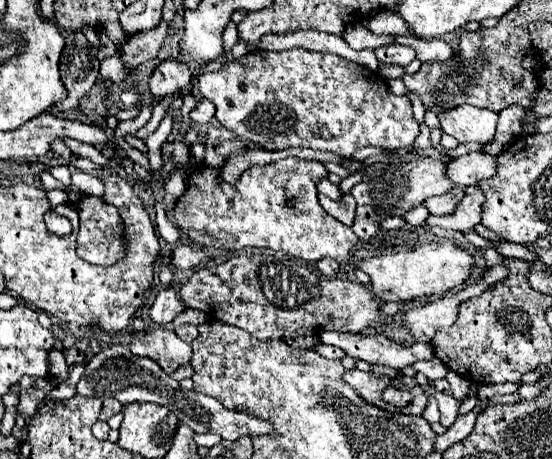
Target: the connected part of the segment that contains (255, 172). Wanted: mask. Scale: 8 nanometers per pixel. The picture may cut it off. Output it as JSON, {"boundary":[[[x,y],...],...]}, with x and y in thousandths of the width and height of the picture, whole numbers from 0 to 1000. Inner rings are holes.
{"boundary":[[[406,305],[391,322],[391,336],[406,349],[399,366],[384,366],[377,357],[359,357],[348,366],[341,379],[341,410],[337,418],[319,436],[315,449],[315,479],[322,497],[337,510],[348,536],[359,540],[402,540],[402,545],[435,545],[446,536],[467,536],[467,540],[493,540],[500,549],[518,549],[536,562],[551,566],[583,566],[583,562],[601,562],[616,575],[634,571],[638,540],[650,525],[649,516],[638,505],[638,492],[620,488],[616,479],[601,475],[576,440],[576,414],[572,401],[594,383],[594,370],[583,353],[558,353],[543,344],[514,344],[482,362],[453,362],[442,370],[431,388],[431,397],[417,401],[402,388],[402,370],[413,353],[417,340],[442,336],[449,318],[442,318],[438,305]],[[522,436],[533,436],[529,449],[522,449]]]}

